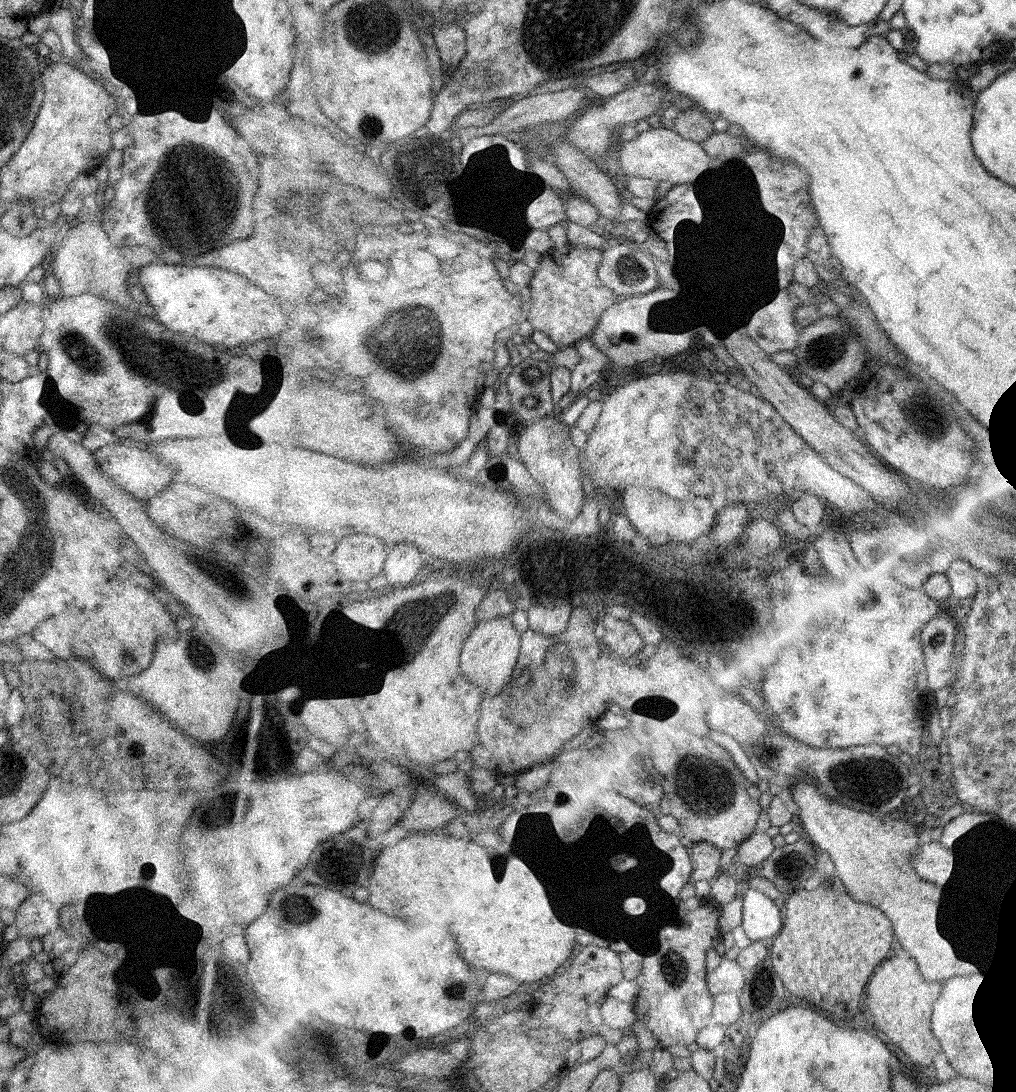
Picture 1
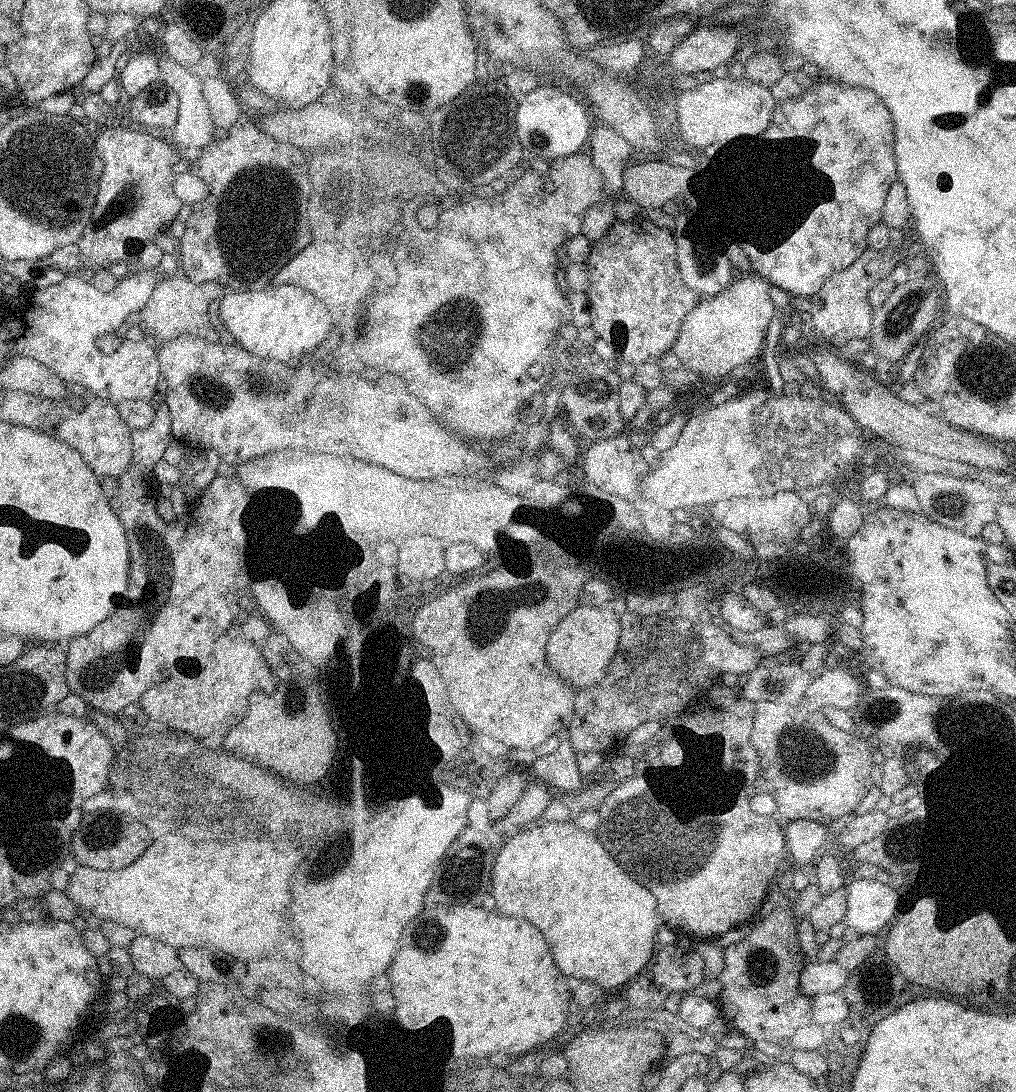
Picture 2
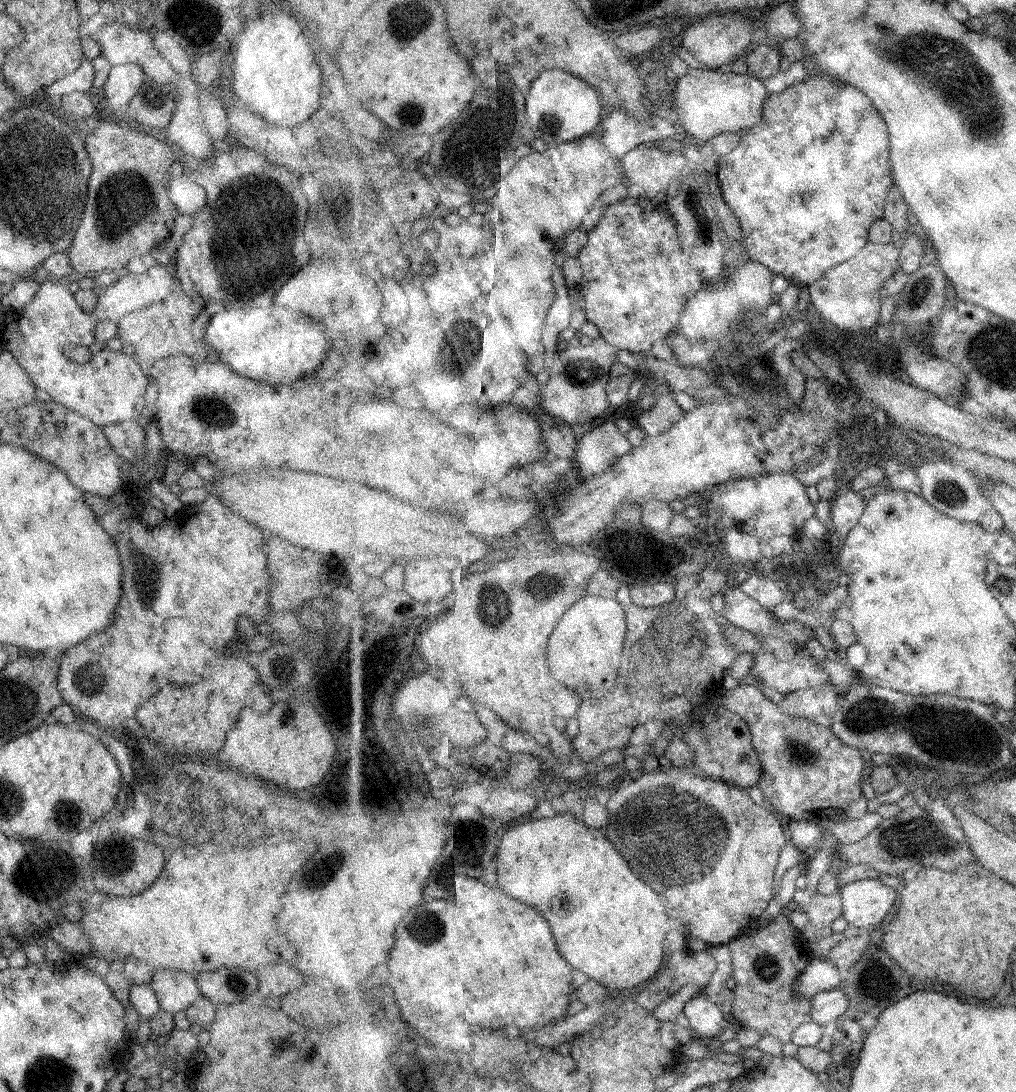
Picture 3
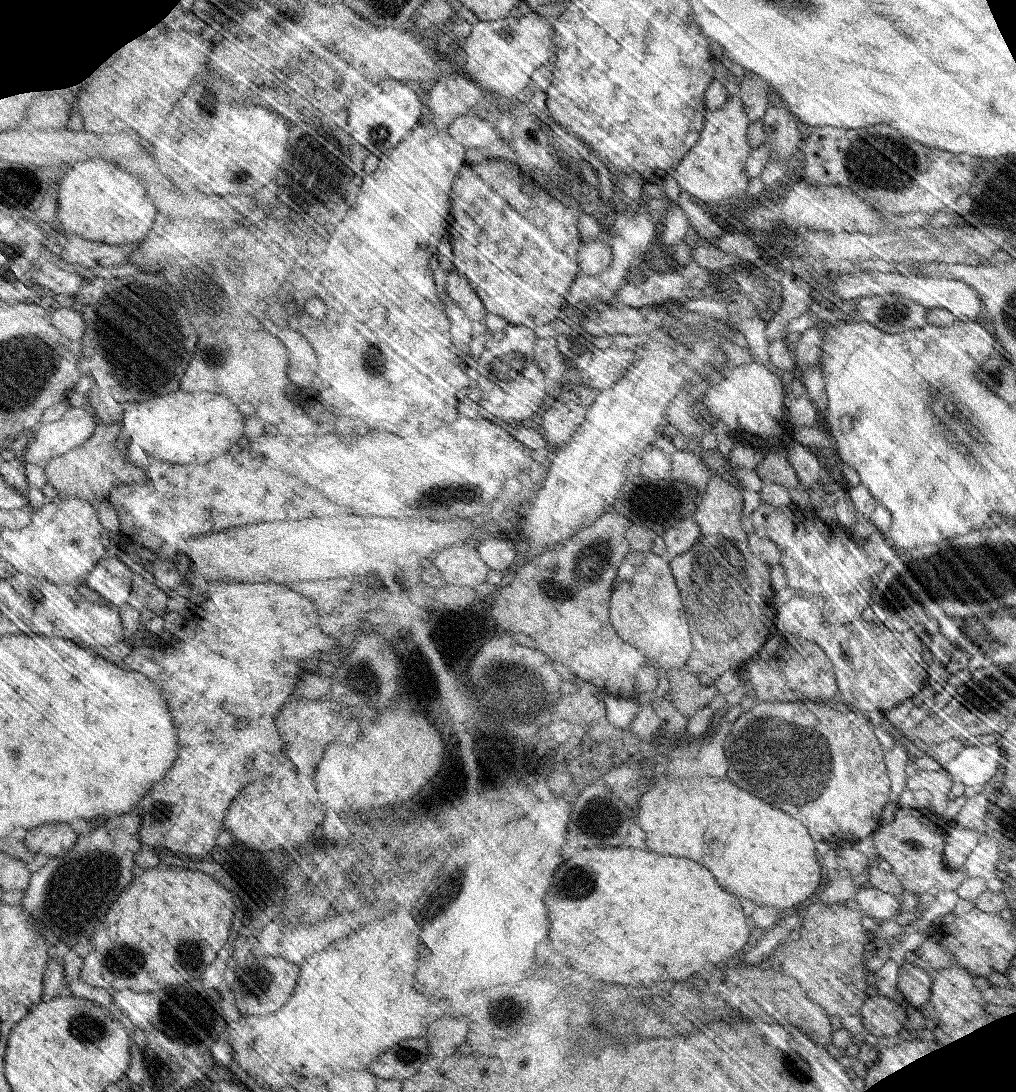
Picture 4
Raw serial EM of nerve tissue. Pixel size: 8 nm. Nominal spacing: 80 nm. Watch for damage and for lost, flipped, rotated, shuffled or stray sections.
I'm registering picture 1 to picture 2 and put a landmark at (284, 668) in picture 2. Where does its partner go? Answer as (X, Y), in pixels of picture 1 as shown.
(186, 629)

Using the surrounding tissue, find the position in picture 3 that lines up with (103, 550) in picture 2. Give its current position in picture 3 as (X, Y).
(88, 560)

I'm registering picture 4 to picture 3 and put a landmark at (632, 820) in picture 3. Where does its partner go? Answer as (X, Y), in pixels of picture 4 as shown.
(744, 756)

